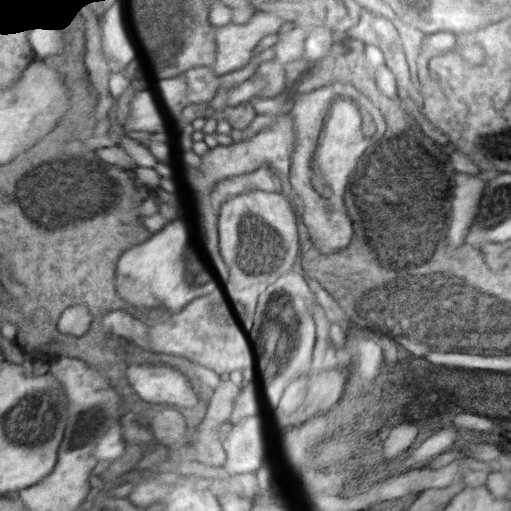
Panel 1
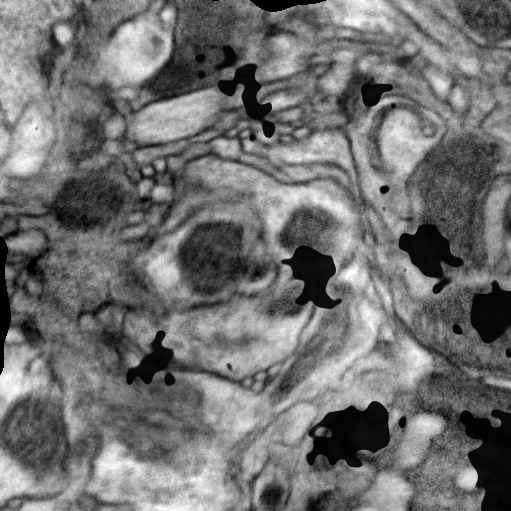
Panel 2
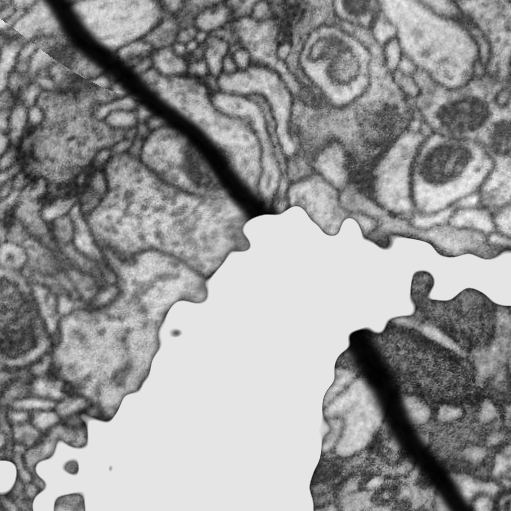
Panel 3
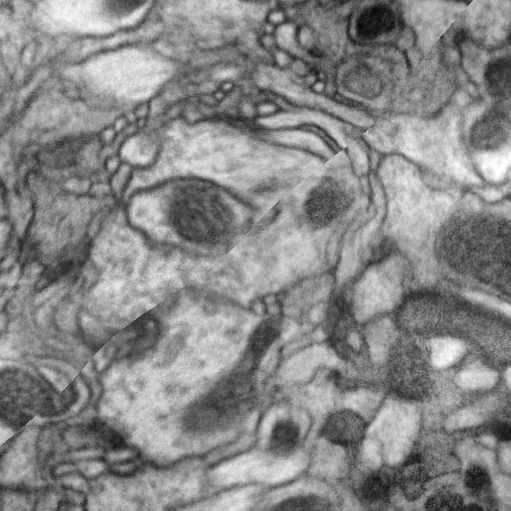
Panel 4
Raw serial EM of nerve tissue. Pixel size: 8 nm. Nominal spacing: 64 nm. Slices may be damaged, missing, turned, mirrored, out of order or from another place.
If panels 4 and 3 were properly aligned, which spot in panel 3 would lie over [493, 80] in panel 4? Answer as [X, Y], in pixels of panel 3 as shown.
[445, 122]

